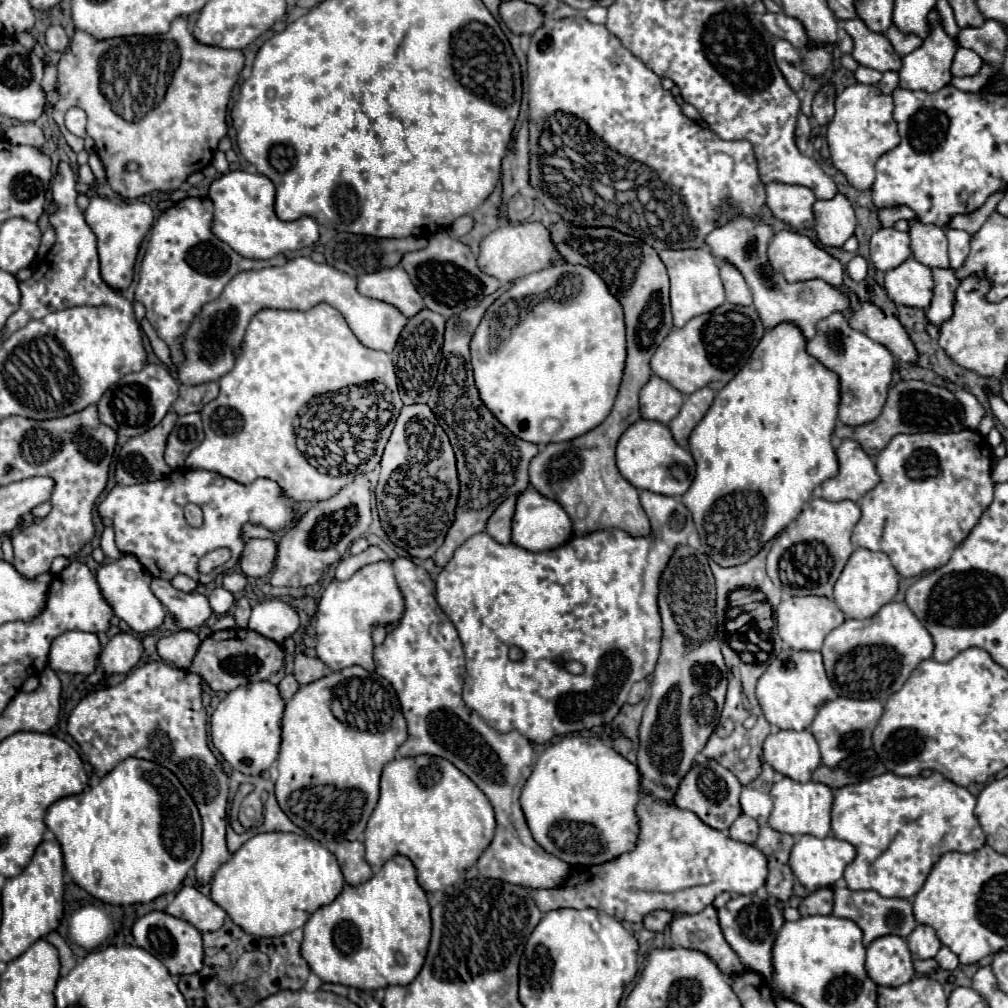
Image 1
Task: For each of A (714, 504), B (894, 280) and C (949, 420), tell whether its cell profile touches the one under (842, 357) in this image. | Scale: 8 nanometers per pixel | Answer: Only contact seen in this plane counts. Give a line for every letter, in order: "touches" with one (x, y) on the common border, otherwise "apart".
A: touches (828, 369)
B: apart
C: touches (875, 417)

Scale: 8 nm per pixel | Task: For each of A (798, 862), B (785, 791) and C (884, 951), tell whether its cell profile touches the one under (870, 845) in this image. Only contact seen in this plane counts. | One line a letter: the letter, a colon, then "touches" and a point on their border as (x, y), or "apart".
A: touches (854, 849)
B: touches (830, 812)
C: apart

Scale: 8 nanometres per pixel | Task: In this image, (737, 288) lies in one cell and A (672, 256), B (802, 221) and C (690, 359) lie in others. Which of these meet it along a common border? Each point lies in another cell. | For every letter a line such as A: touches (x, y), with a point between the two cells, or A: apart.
A: touches (721, 281)
B: apart
C: touches (738, 304)

